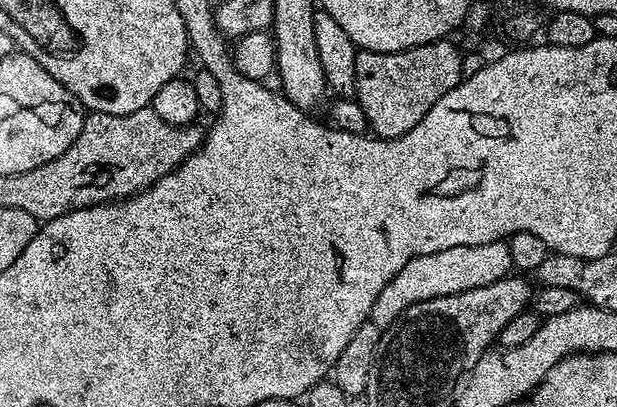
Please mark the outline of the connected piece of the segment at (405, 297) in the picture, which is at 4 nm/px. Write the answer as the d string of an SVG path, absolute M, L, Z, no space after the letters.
M505 241L475 247L447 247L447 251L435 251L435 255L419 255L411 259L411 263L407 263L407 267L403 267L383 291L379 291L379 299L375 299L375 307L371 307L369 320L384 331L401 318L407 306L497 282L510 274L512 266L509 244Z

